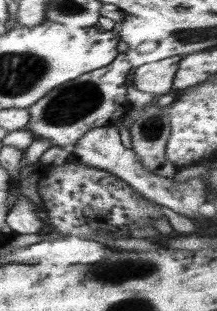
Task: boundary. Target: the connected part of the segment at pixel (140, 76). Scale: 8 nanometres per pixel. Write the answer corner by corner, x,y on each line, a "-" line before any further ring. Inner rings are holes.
173,56
147,63
135,68
135,74
131,84
139,91
153,93
155,99
162,97
163,101
169,99
169,91
172,89
172,81
175,79
179,62
184,56

